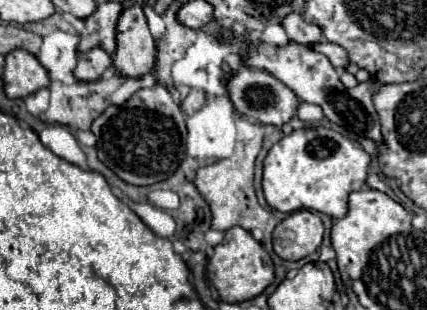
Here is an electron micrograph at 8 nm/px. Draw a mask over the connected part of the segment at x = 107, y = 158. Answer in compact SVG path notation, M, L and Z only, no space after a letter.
M163 84L141 88L123 106L111 106L93 122L99 160L121 180L149 186L167 180L185 158L185 116Z

